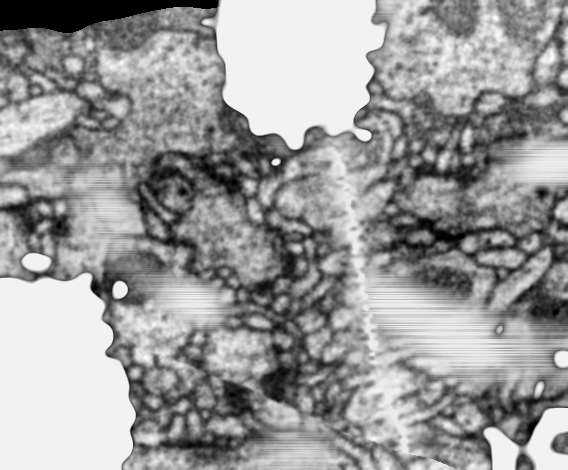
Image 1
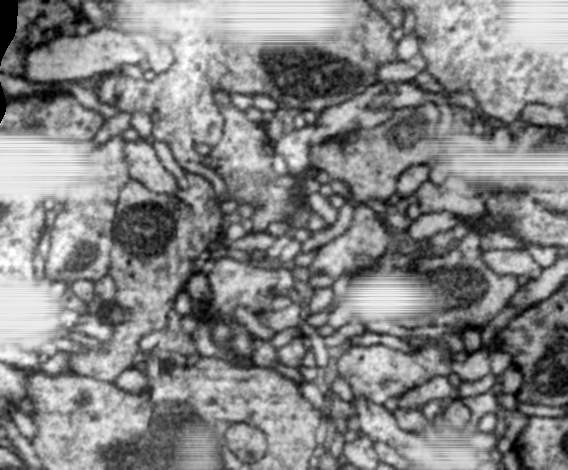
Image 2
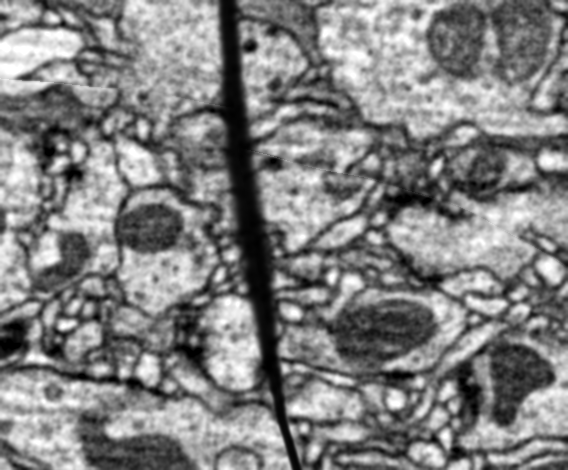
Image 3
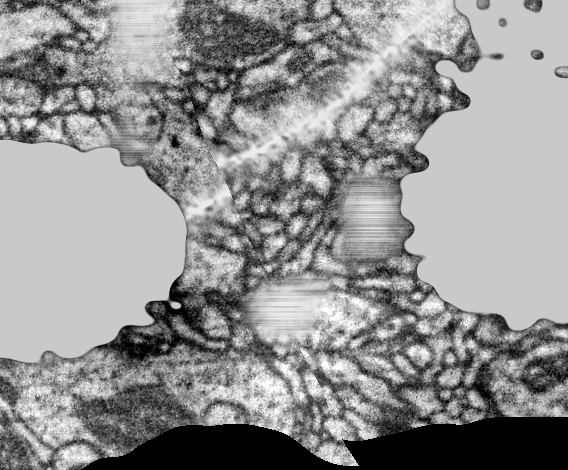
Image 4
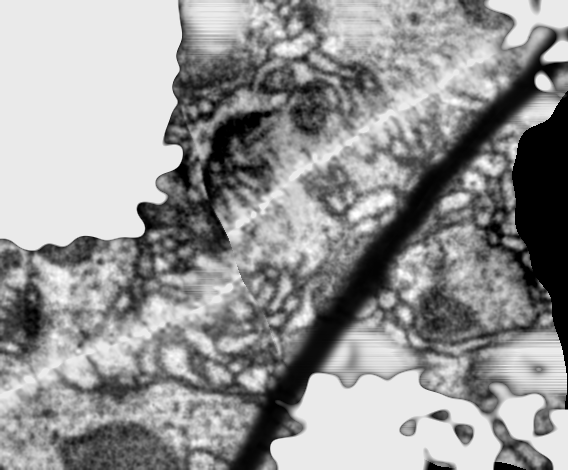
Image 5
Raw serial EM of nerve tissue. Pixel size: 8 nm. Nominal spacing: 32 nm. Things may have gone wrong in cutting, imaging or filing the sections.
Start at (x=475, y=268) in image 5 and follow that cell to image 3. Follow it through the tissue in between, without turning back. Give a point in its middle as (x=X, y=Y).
(x=527, y=386)

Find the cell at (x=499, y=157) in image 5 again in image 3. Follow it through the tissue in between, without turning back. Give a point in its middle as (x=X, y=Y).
(x=551, y=266)

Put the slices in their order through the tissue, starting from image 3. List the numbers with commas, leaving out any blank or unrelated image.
3, 1, 4, 2, 5

